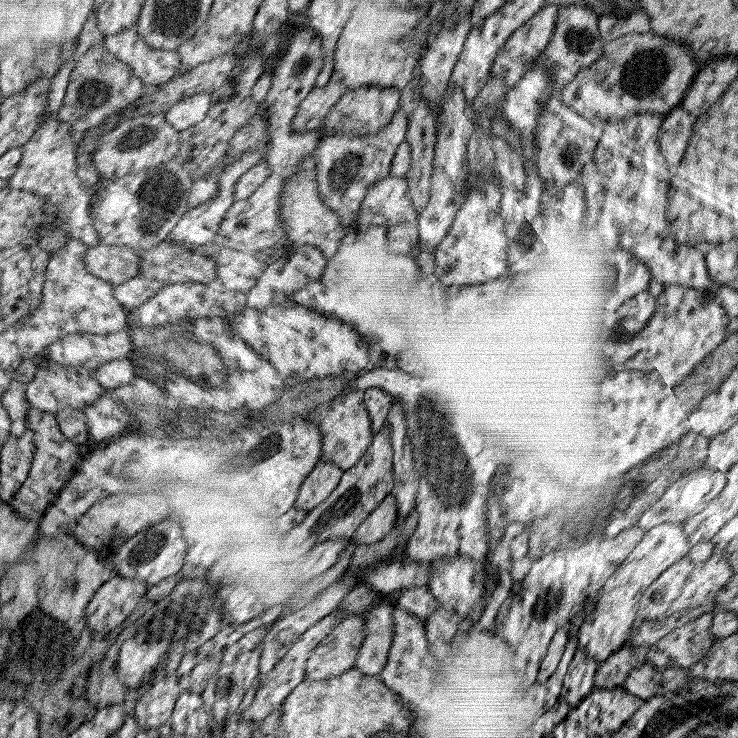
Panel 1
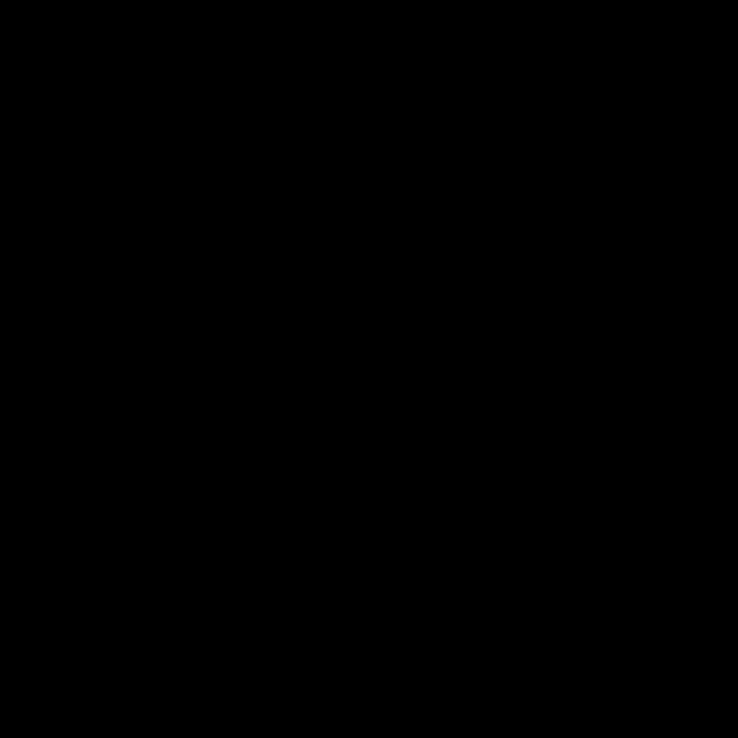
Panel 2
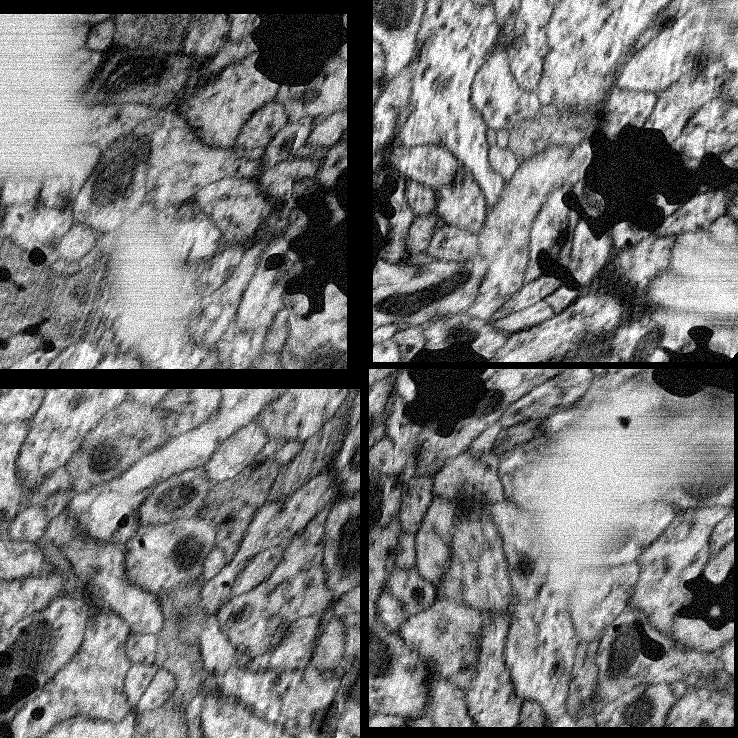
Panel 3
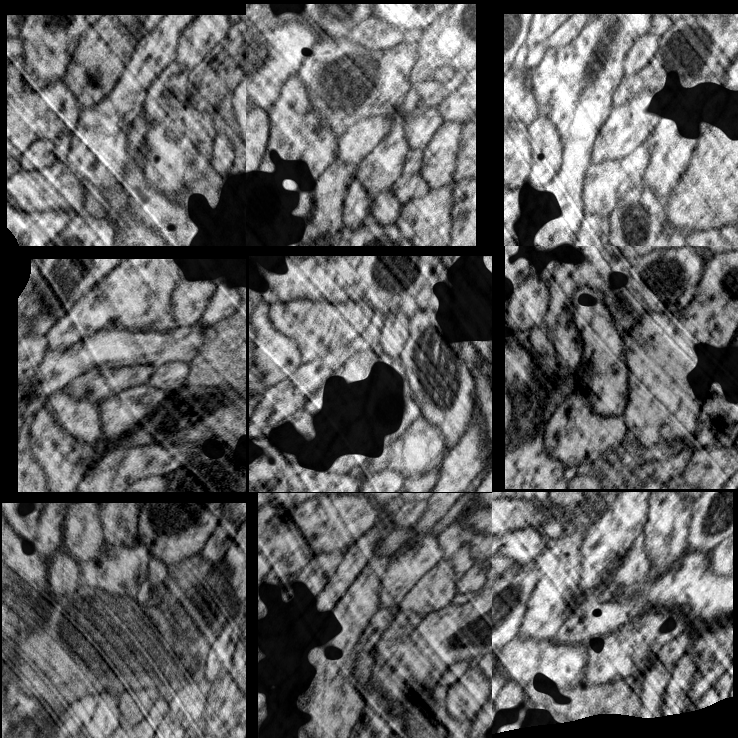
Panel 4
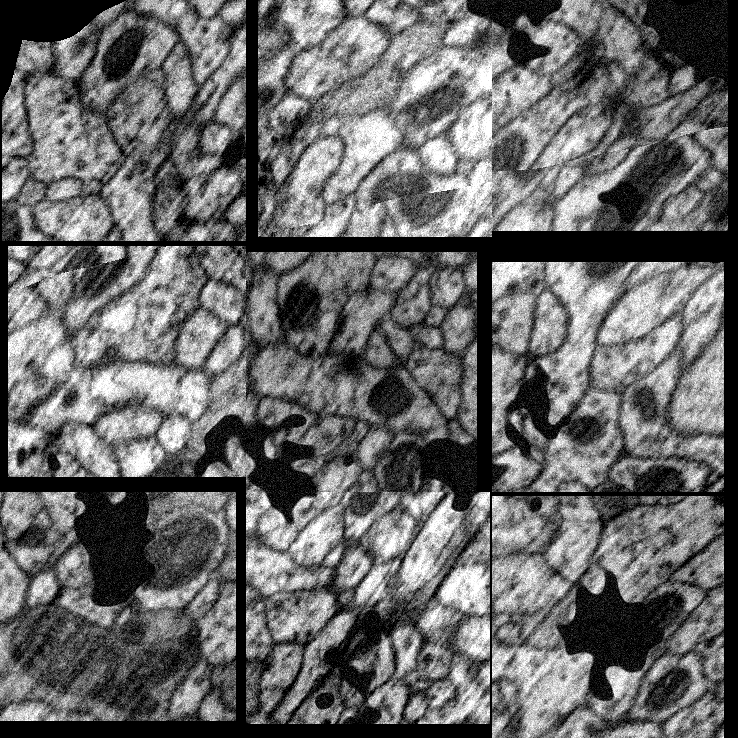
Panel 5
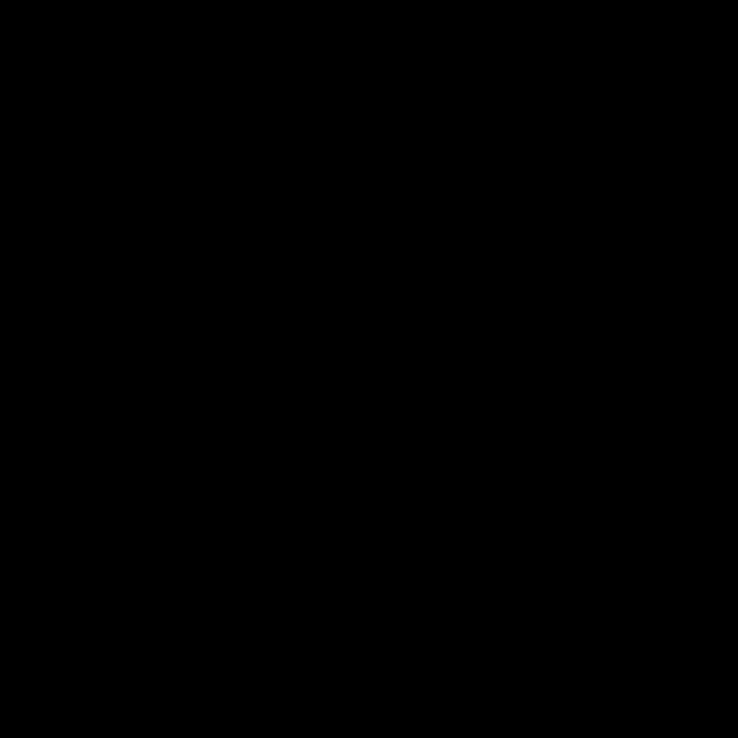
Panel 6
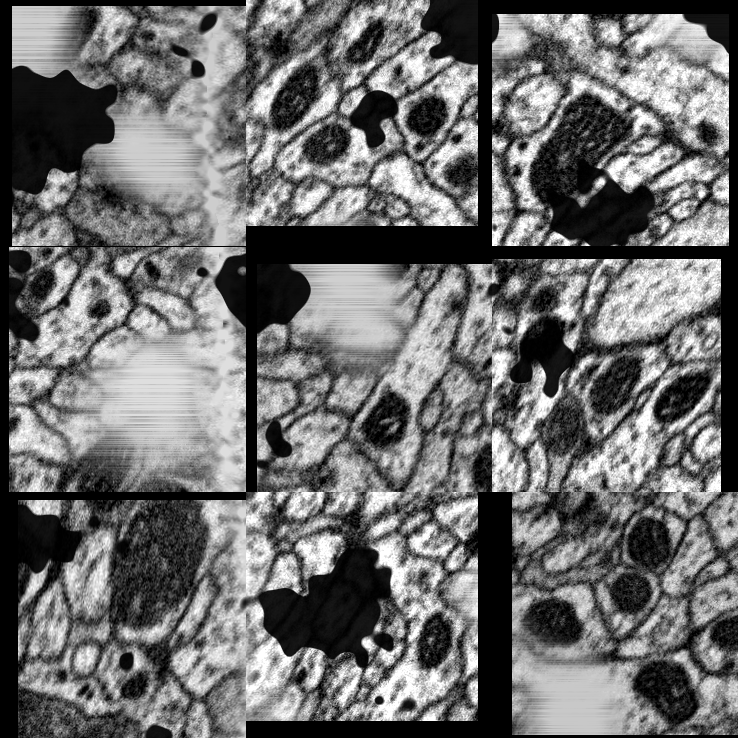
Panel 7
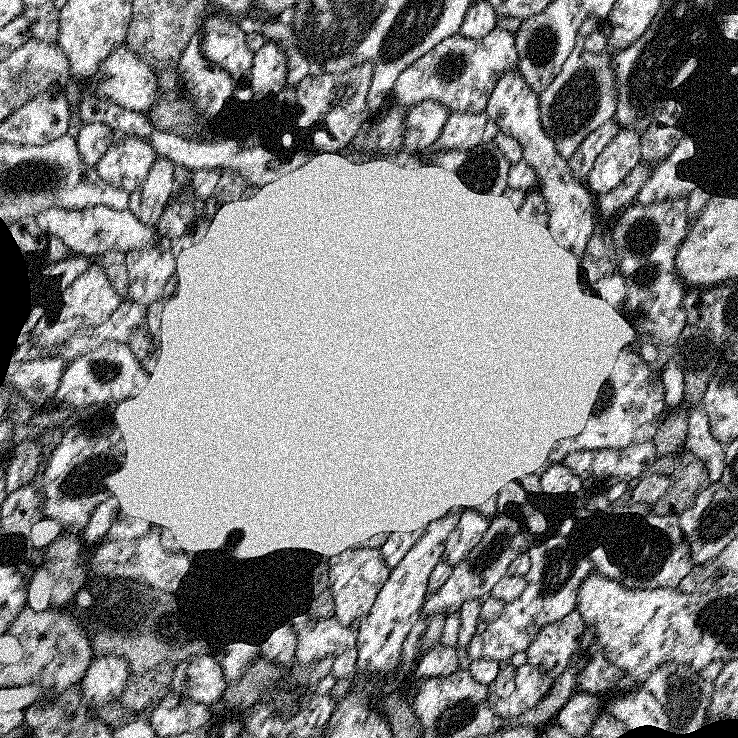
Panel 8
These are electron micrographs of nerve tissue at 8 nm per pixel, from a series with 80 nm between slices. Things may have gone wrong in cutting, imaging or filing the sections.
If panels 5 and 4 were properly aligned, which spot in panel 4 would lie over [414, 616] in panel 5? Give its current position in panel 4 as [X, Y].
[463, 512]

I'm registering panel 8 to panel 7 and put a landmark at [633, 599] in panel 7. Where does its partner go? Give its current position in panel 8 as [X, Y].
[721, 528]

